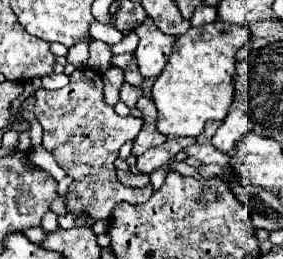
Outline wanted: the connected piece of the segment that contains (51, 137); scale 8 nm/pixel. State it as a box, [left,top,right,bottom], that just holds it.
[22,67,152,219]

